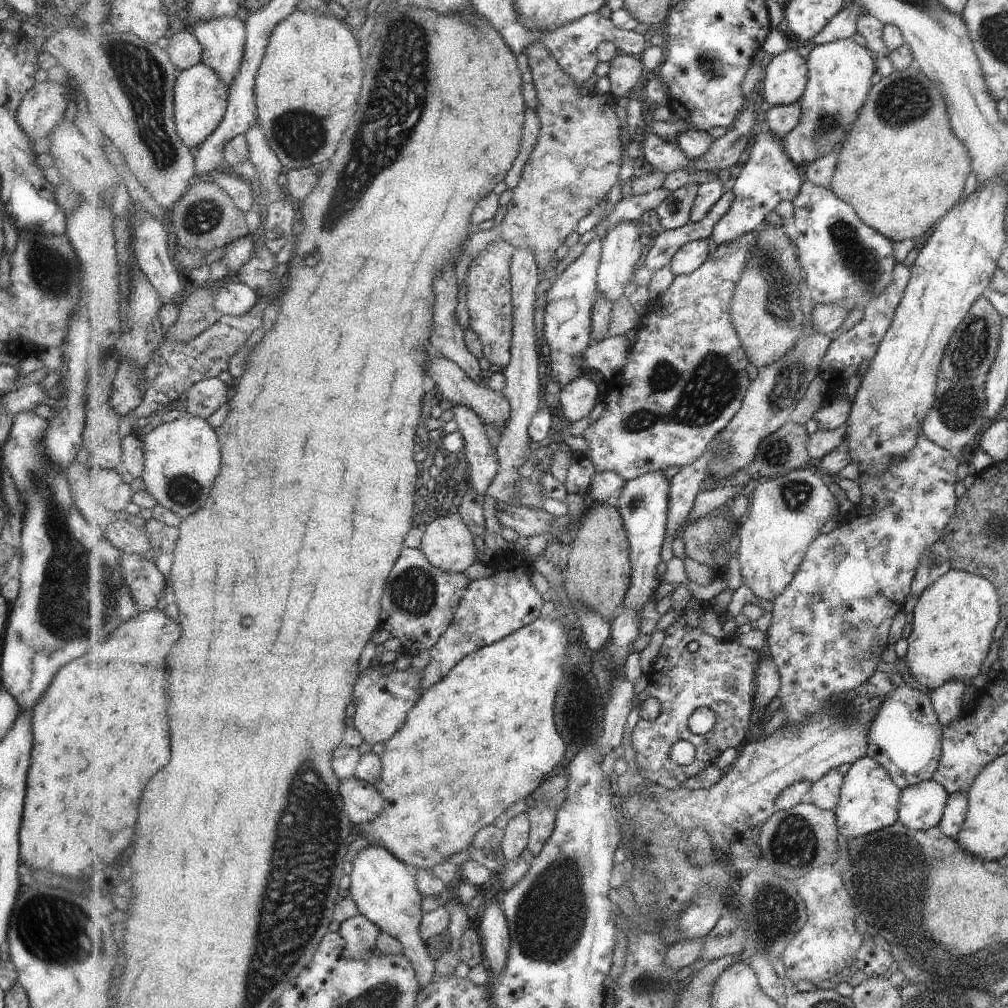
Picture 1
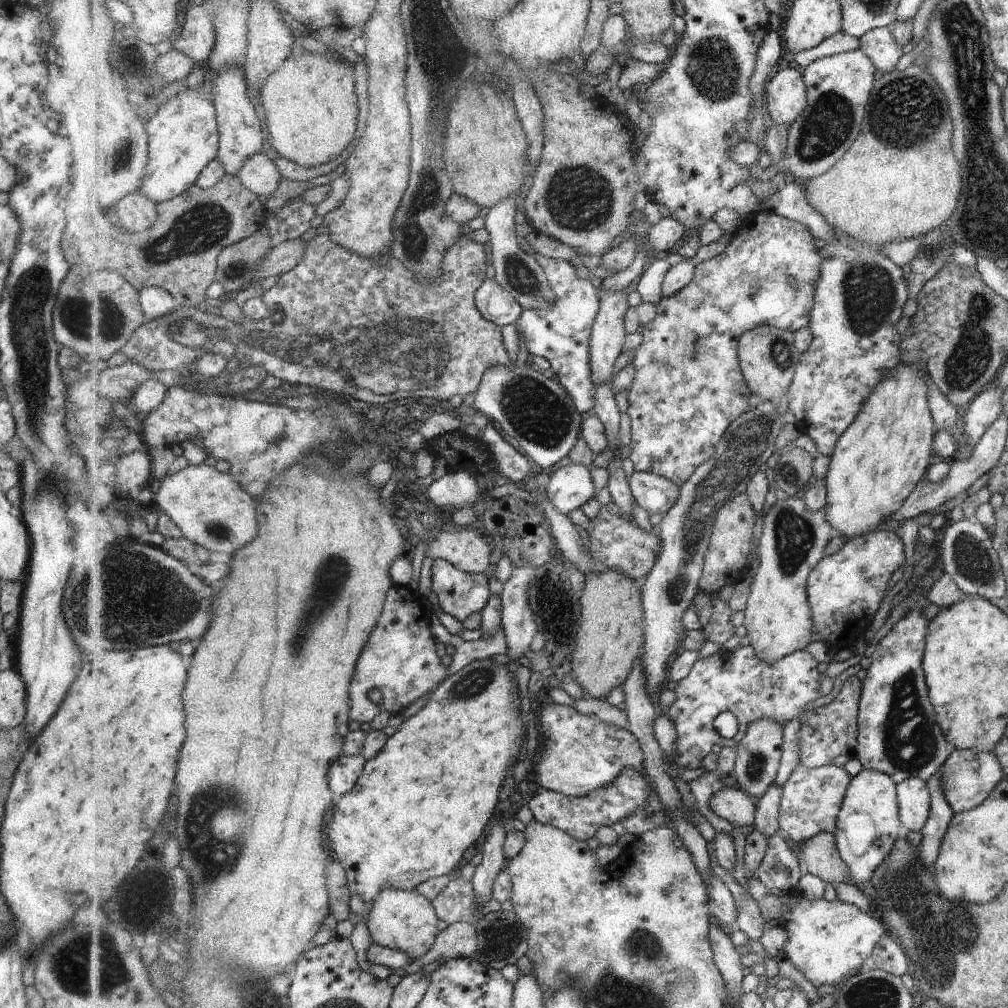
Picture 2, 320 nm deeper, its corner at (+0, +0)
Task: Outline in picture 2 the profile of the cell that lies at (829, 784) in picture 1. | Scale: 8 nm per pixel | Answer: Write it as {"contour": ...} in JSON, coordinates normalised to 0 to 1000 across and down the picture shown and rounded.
{"contour":[[[793,759],[785,772],[778,778],[778,789],[774,800],[774,821],[781,825],[782,830],[797,838],[813,826],[826,826],[831,822],[830,813],[833,810],[839,786],[845,772],[836,761],[818,759],[801,762]]]}

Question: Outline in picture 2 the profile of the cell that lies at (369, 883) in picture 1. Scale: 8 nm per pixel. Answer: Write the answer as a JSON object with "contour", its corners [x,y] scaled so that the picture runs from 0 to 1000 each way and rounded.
{"contour":[[[383,881],[374,893],[365,900],[368,902],[362,916],[370,935],[387,941],[400,943],[408,951],[420,950],[433,936],[436,929],[437,910],[431,897],[414,882]]]}

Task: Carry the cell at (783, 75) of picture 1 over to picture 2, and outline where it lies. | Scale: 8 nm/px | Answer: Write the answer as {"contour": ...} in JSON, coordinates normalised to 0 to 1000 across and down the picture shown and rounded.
{"contour":[[[781,66],[760,83],[759,102],[771,124],[786,125],[802,106],[802,87],[794,68]]]}

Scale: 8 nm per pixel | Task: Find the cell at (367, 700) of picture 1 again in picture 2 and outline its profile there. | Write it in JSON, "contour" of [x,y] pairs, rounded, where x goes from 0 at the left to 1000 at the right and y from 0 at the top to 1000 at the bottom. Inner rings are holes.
{"contour":[[[390,577],[385,585],[377,617],[371,623],[364,641],[358,648],[353,669],[347,679],[350,714],[368,718],[380,705],[386,705],[388,710],[398,709],[404,700],[408,700],[422,688],[428,688],[443,673],[444,662],[439,661],[438,653],[434,651],[432,641],[435,637],[428,629],[429,621],[418,611],[424,609],[416,593],[410,593],[408,586],[404,587],[404,582],[397,582]],[[370,685],[376,685],[379,688],[379,698],[372,698],[366,692],[366,687]]]}

